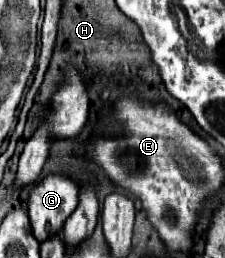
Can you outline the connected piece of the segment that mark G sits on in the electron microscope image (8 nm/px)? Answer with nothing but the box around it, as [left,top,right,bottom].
[28,174,78,242]

